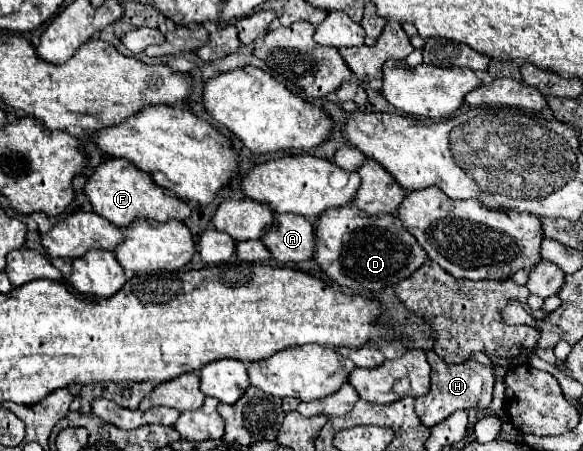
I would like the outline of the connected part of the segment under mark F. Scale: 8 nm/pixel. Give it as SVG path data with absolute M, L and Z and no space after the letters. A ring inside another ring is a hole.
M107 159L103 161L93 177L89 177L85 185L85 195L89 197L93 211L111 221L117 227L127 227L135 219L153 219L153 221L169 221L169 219L181 219L185 221L191 215L191 207L187 201L179 199L177 195L169 195L167 189L155 185L155 181L137 169L127 159Z

